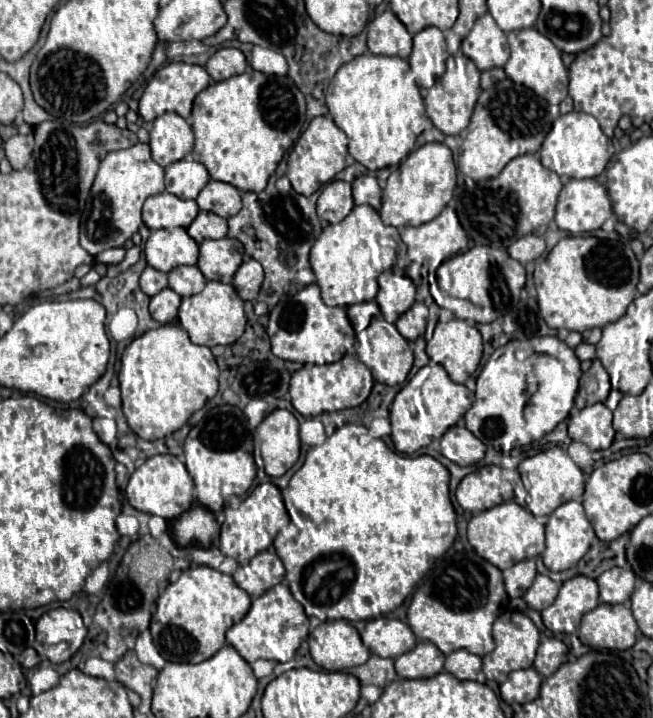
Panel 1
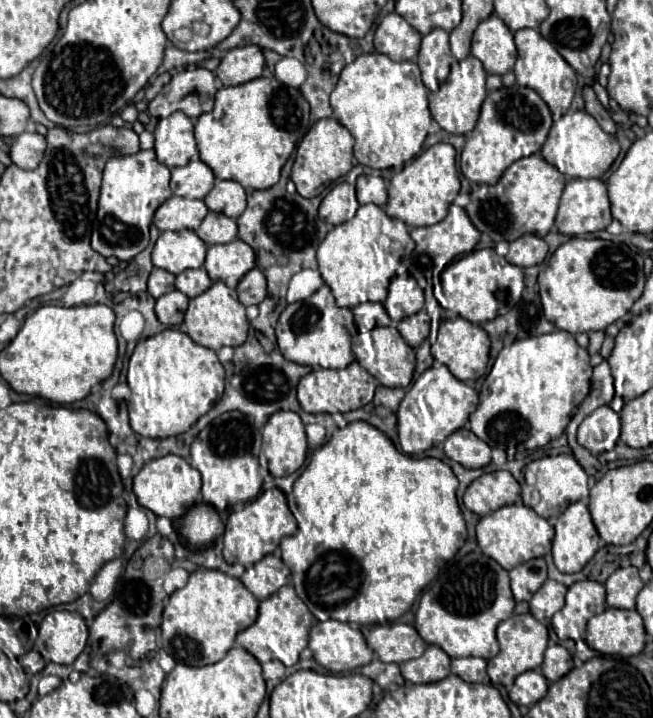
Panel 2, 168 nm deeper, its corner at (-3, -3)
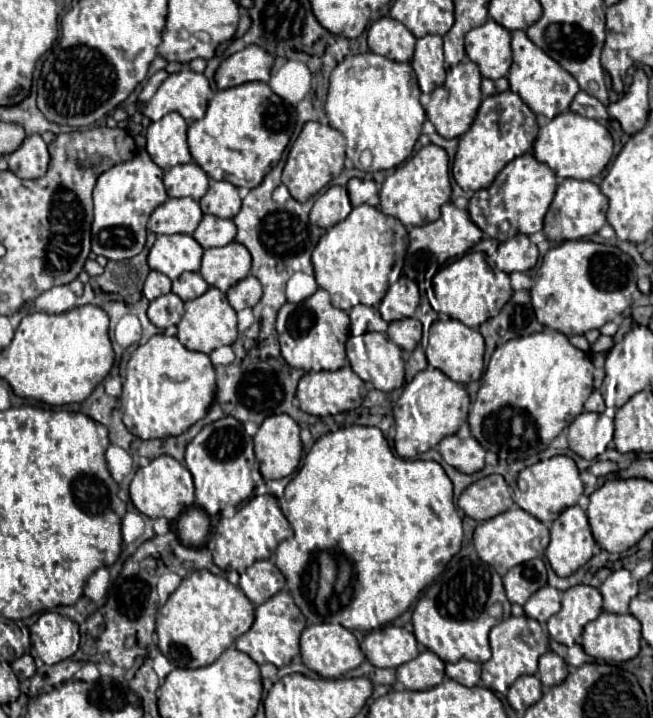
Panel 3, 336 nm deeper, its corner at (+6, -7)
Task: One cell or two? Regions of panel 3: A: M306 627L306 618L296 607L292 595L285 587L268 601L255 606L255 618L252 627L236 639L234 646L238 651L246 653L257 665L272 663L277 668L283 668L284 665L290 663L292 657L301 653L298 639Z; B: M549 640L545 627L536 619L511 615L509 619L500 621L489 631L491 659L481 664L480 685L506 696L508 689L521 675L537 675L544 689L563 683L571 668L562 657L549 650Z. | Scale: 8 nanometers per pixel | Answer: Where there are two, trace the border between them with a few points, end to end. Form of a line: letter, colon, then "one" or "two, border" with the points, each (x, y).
A: one
B: two, border (548, 650), (538, 659), (536, 674)

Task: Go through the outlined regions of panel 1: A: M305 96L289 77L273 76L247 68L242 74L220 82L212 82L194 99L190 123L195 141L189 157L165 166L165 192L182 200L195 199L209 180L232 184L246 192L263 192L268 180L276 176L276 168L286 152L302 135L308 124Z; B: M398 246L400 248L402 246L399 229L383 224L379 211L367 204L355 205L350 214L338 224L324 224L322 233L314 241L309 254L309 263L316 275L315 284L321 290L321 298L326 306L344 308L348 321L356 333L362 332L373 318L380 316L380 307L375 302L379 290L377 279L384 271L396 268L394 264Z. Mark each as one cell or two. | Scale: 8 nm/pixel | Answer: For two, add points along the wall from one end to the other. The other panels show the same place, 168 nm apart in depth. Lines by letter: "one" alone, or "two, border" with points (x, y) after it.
A: two, border (190, 156), (204, 166), (211, 179)
B: two, border (374, 300), (368, 299), (358, 303), (351, 303), (345, 309)

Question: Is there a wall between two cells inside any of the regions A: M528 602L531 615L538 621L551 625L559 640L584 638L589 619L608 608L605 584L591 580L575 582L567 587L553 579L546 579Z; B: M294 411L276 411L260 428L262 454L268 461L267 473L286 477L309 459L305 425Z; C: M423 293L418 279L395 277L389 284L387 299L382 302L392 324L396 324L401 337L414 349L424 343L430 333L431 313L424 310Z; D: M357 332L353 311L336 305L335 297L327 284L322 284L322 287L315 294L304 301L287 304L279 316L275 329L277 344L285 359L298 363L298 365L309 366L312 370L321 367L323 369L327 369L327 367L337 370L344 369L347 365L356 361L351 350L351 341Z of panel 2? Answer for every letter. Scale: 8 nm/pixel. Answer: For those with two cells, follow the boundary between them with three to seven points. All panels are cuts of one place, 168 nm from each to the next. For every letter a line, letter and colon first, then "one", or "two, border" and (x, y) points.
A: two, border (568, 587), (564, 596), (564, 605), (551, 617), (548, 623)
B: one
C: two, border (423, 310), (404, 316), (395, 323)
D: one

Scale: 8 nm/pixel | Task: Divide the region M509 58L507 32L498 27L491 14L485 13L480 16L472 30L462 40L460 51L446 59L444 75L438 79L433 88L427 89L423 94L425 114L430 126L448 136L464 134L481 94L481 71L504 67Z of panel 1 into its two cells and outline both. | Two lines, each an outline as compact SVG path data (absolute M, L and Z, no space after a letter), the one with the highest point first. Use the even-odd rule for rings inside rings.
M485 13L462 40L460 51L480 71L504 67L510 58L507 32L498 27L491 14Z
M461 51L451 55L446 59L444 75L438 79L433 88L427 89L423 94L425 114L430 126L448 136L464 134L479 94L481 94L481 71L476 68L476 64Z

